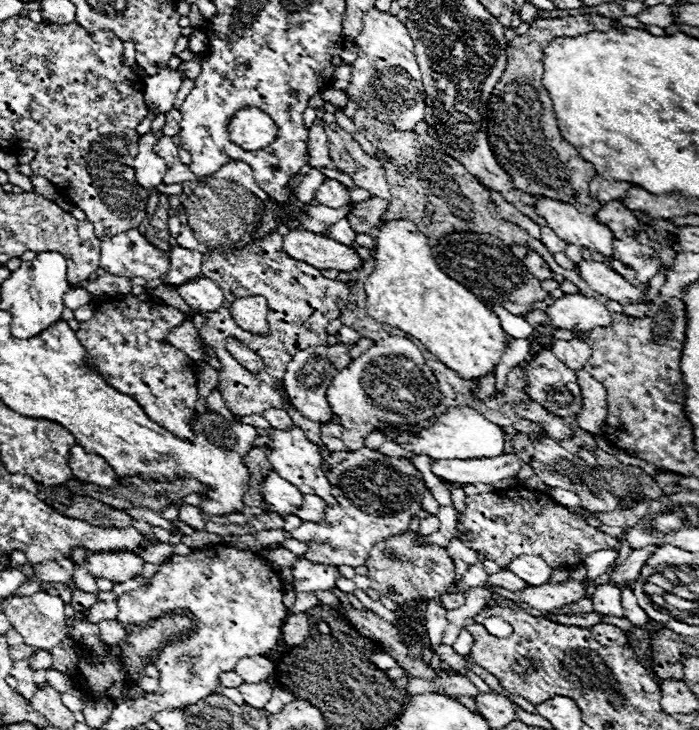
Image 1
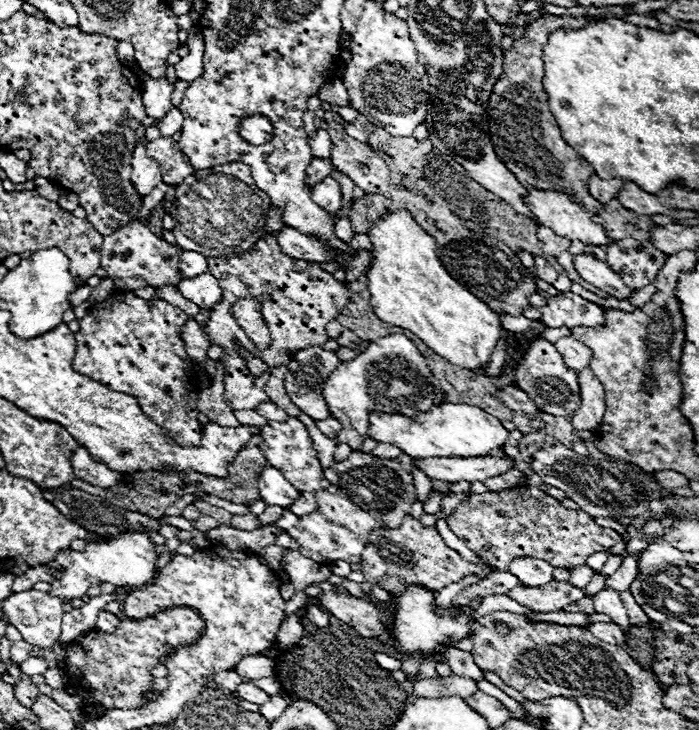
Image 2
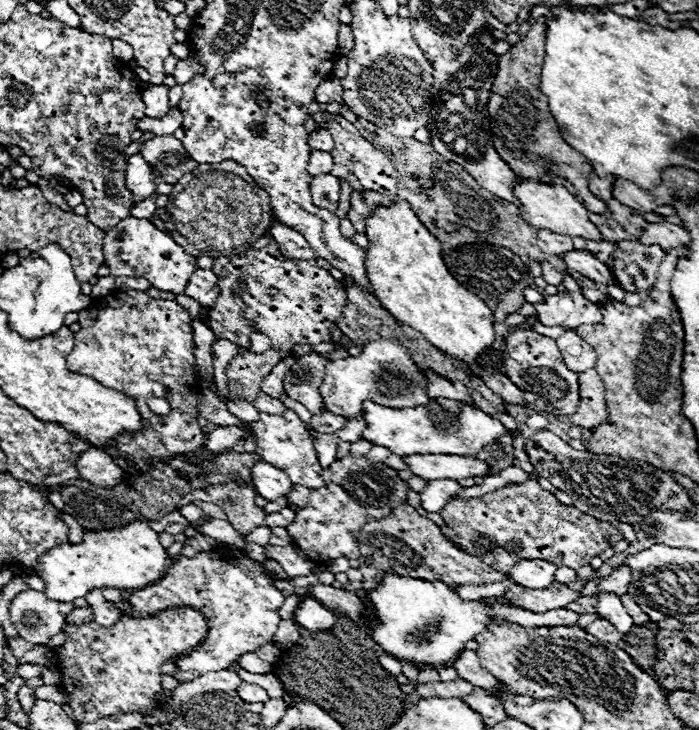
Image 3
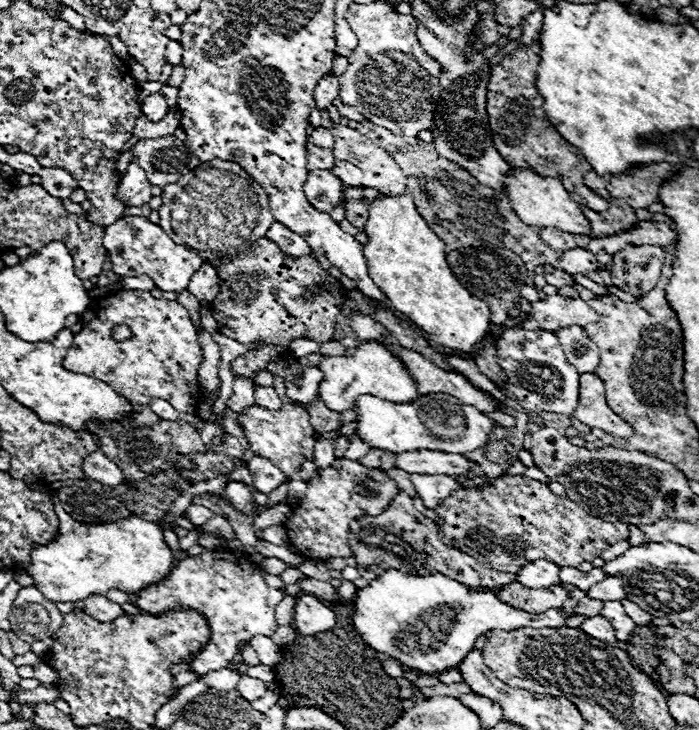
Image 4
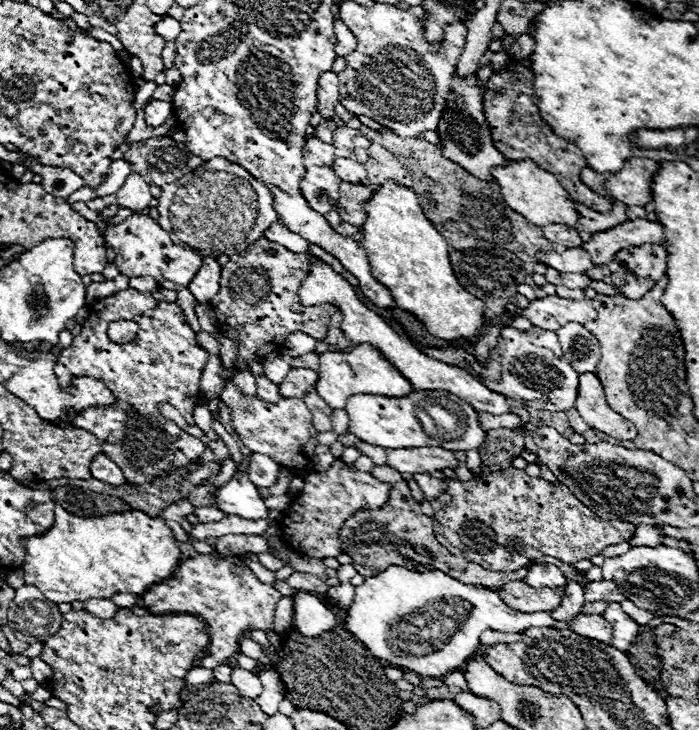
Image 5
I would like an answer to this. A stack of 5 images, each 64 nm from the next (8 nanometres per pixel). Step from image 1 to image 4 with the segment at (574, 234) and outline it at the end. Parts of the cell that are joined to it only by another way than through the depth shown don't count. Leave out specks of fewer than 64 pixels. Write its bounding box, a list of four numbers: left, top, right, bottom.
[506,170,594,238]

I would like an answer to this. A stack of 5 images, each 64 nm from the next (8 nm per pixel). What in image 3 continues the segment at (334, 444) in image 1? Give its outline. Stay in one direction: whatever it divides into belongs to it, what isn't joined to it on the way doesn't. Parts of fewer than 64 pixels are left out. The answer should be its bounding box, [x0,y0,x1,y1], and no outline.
[312,410,344,434]

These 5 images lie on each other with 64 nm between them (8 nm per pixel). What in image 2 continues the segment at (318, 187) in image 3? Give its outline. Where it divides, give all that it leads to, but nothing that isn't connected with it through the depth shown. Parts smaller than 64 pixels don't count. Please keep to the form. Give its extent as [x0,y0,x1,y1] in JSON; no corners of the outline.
[312,176,342,212]

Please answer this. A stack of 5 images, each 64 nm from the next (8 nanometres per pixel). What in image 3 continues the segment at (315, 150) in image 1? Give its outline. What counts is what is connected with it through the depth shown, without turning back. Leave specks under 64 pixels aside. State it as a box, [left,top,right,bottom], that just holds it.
[308,128,334,152]

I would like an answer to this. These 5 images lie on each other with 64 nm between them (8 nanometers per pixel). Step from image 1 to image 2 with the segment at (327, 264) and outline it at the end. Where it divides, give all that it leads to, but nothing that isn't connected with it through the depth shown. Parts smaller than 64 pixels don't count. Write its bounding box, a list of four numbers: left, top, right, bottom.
[276,226,334,264]

